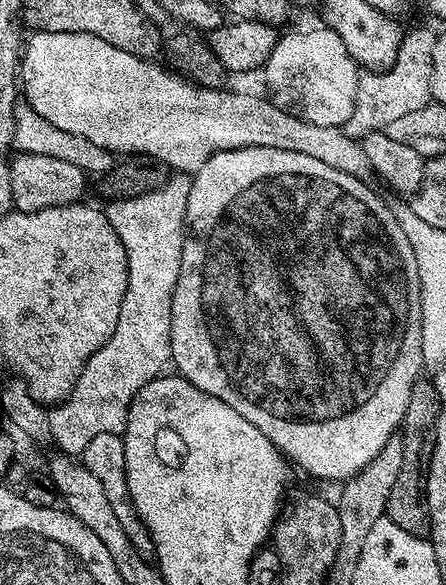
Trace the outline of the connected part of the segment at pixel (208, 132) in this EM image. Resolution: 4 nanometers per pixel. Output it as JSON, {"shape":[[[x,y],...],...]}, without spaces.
{"shape":[[[36,31],[31,36],[23,46],[19,71],[23,96],[24,93],[28,96],[25,97],[26,103],[38,111],[42,119],[54,123],[54,127],[70,131],[72,135],[82,135],[90,139],[90,143],[98,143],[98,147],[111,149],[113,154],[152,157],[167,165],[169,170],[194,175],[215,153],[246,147],[274,147],[310,155],[310,159],[319,159],[321,163],[326,163],[326,167],[352,173],[358,178],[369,172],[363,144],[341,127],[319,126],[304,121],[271,100],[263,101],[248,93],[231,93],[228,87],[207,89],[195,85],[179,72],[156,65],[160,63],[155,60],[130,55],[130,51],[122,51],[122,47],[114,47],[114,43],[106,43],[106,39],[98,39],[89,33]]]}

